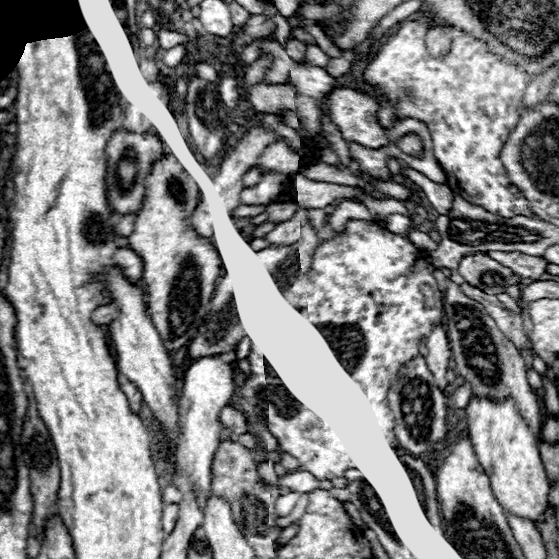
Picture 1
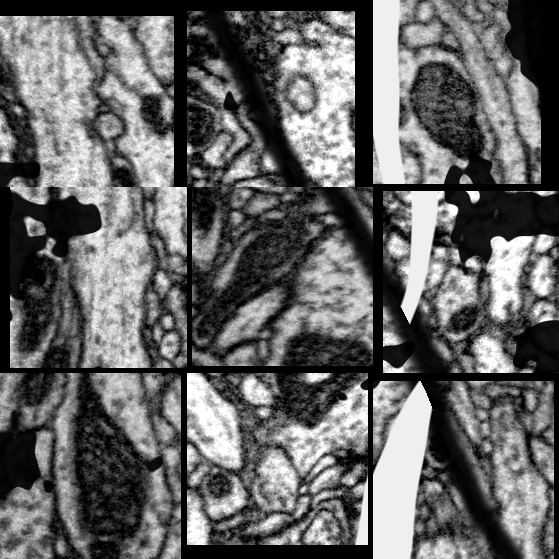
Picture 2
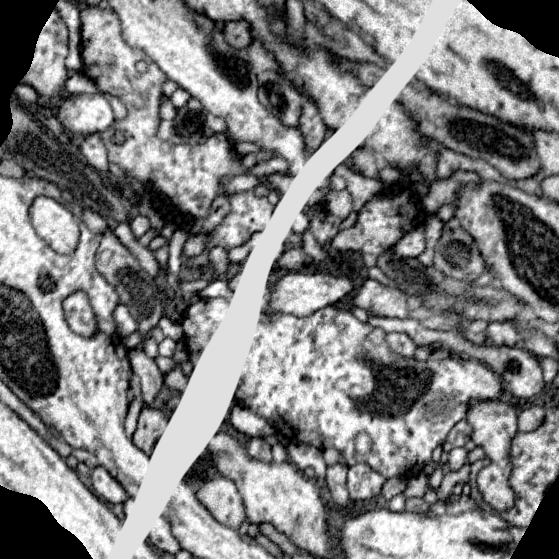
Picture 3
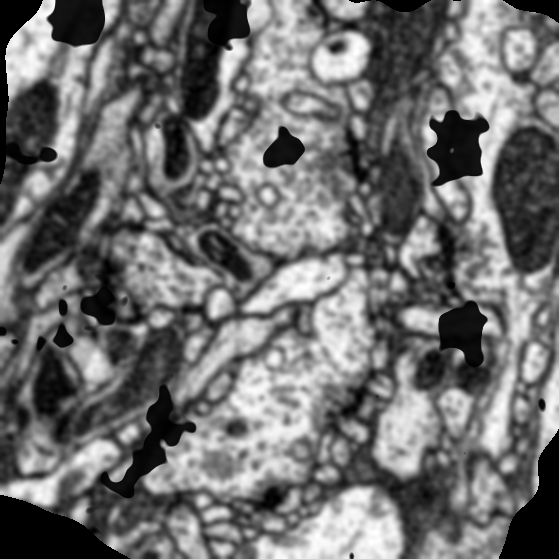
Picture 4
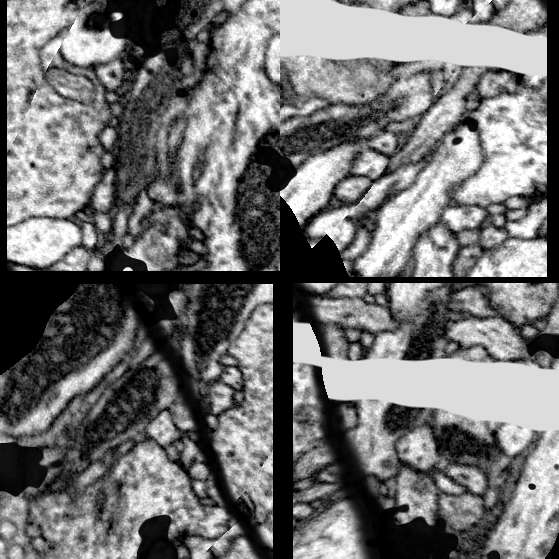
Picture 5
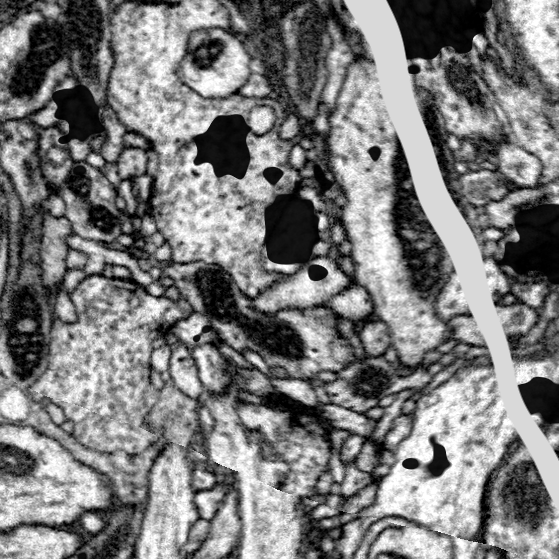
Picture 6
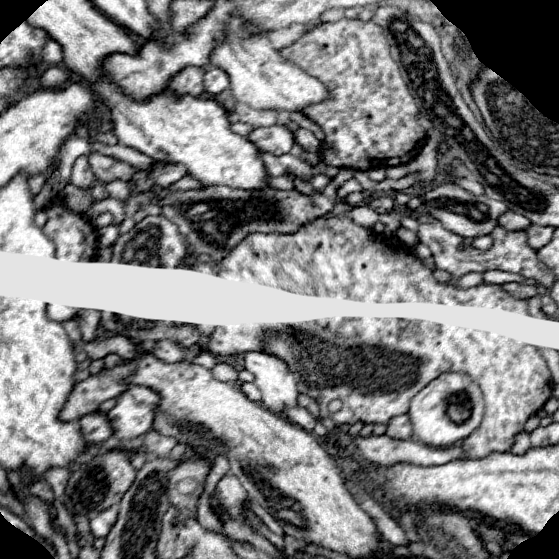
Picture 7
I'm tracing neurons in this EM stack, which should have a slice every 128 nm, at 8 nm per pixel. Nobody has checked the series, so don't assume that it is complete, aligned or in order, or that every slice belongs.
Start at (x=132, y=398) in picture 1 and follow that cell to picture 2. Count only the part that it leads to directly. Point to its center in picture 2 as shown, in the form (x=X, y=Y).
(x=171, y=345)

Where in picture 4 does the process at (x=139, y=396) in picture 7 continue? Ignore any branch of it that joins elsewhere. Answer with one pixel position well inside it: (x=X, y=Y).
(x=456, y=406)

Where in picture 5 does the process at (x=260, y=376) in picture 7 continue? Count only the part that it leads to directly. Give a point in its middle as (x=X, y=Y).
(x=38, y=243)

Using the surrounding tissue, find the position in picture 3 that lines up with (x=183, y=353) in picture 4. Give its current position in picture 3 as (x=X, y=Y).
(x=407, y=293)

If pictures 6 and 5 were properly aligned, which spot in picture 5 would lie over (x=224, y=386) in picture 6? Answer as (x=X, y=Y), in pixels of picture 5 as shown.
(x=496, y=77)

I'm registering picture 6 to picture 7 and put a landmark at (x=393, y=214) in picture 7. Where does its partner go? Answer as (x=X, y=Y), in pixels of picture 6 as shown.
(x=138, y=237)

